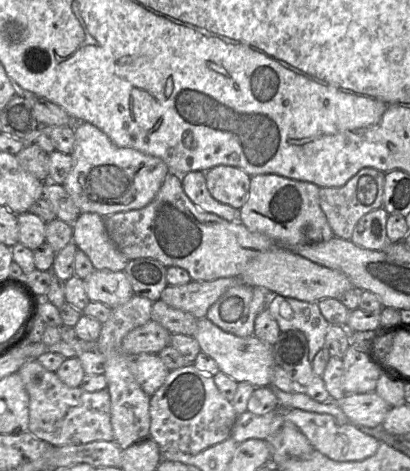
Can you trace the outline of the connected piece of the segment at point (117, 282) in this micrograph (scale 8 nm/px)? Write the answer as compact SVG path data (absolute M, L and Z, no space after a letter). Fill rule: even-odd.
M95 269L83 280L89 300L103 303L111 309L126 303L134 295L124 271Z

